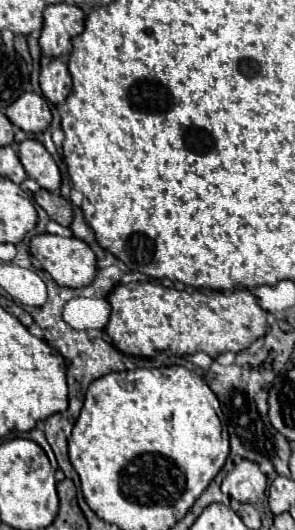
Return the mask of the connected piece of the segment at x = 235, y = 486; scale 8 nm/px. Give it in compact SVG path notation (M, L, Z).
M243 459L231 473L227 473L227 477L223 479L223 483L221 483L221 491L225 493L225 487L227 487L227 493L229 493L229 497L233 497L233 499L237 499L239 503L259 503L259 501L263 501L266 498L266 490L267 490L267 477L259 471L259 467L253 463L253 461L247 461L247 459Z

